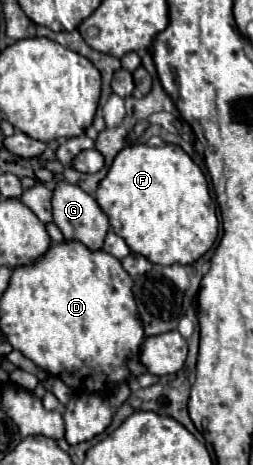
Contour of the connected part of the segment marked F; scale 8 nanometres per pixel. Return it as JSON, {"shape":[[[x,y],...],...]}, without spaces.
{"shape":[[[131,144],[117,152],[95,200],[107,214],[115,234],[153,264],[193,264],[215,242],[219,222],[201,168],[177,144]]]}

